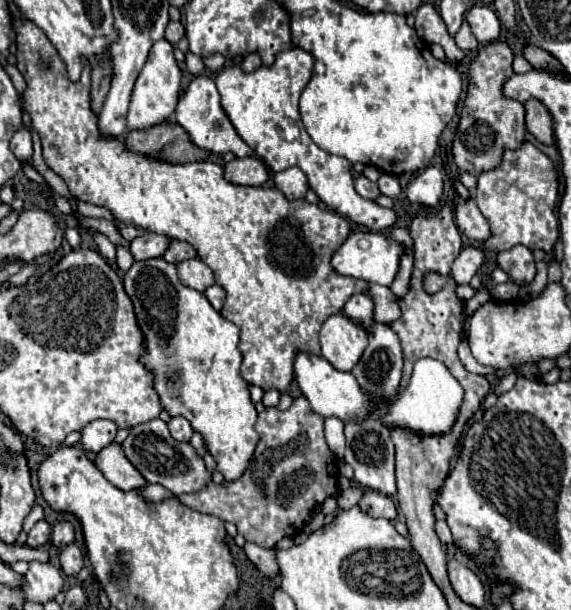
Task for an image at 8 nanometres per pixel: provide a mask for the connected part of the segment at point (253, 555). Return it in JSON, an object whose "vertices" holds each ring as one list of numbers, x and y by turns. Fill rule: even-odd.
{"vertices":[[245,542,243,546,243,552,245,552,247,558,267,576,275,576,279,572,279,566,275,562,275,550,273,548,261,548,257,544,251,544,251,542]]}

